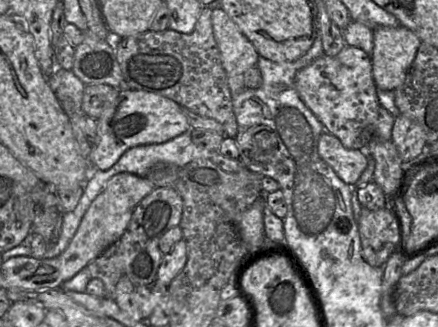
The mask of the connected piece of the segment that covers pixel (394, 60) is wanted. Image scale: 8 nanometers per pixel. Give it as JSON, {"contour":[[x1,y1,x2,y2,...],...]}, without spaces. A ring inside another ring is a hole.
{"contour":[[404,26,377,27,370,56,378,91,395,91,405,81,421,40]]}

